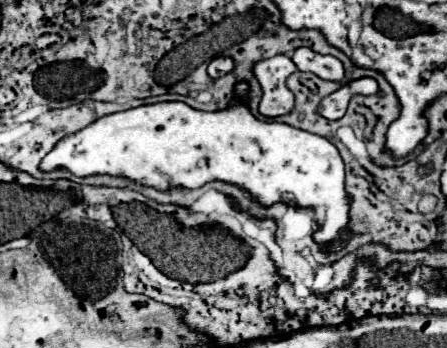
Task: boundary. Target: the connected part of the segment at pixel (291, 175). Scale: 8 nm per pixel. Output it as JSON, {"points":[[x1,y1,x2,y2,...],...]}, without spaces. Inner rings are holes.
{"points":[[167,101,105,115,57,141,57,145,39,163,39,169,43,173,69,169,75,177,125,177,137,185,153,187,157,191,169,191,173,187,197,189,211,181,223,181,249,191,251,197,263,207,275,205,287,191,293,193,297,207,325,207,325,221,313,233,313,241,325,253,339,253,347,245,347,239,341,241,341,231,349,225,351,199,345,191,345,165,337,147,325,137,289,125,259,121,249,113,249,109,245,109,245,105,233,105,233,109,225,109,225,113,203,113,185,103]]}

